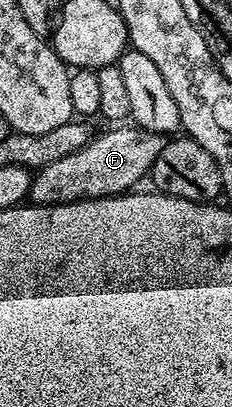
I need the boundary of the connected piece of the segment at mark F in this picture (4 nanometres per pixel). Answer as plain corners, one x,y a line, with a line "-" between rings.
120,125
109,129
112,130
91,138
80,151
56,159
55,162
37,170
31,178
29,204
63,205
86,199
116,197
118,192
114,185
123,185
127,191
135,188
135,184
151,172
157,161
159,134
144,131
134,125

